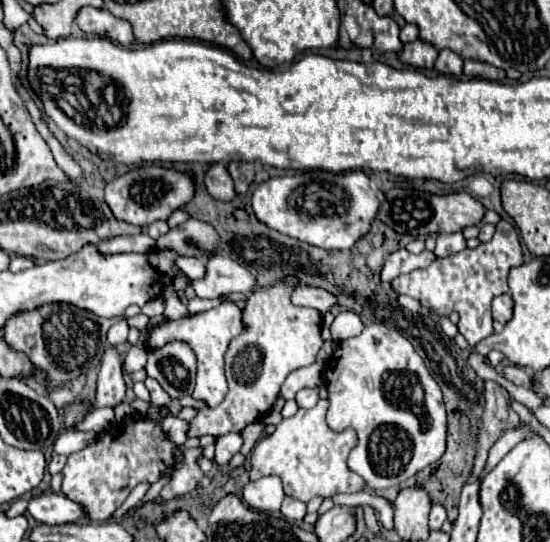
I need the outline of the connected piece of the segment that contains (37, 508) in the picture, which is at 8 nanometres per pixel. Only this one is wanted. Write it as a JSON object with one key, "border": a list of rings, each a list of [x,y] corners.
{"border":[[[44,493],[44,495],[34,495],[28,501],[28,513],[46,525],[62,525],[62,523],[72,523],[84,517],[82,505],[70,501],[62,493]]]}

